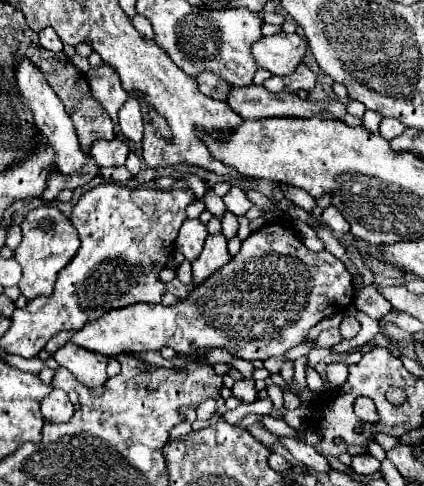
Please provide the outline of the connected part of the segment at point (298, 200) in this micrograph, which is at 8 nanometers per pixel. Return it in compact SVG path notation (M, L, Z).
M284 186L284 192L286 192L286 198L296 204L296 206L302 206L306 212L310 212L314 206L316 206L316 200L306 192L306 190L296 190L294 186Z

